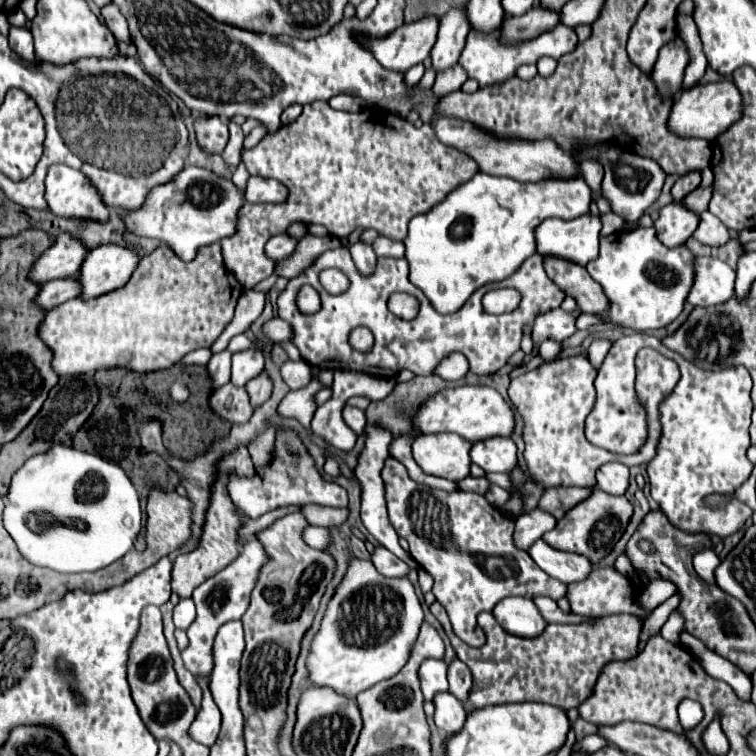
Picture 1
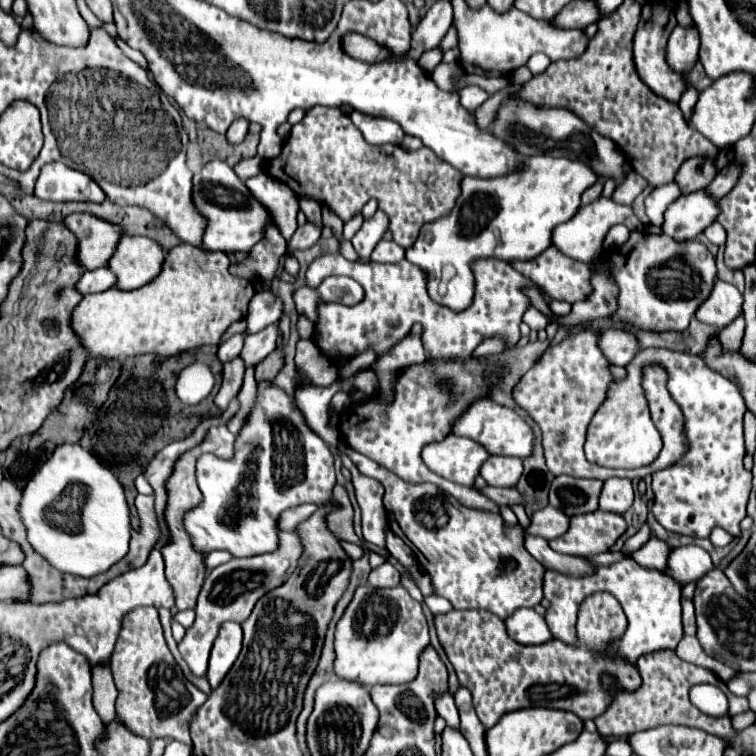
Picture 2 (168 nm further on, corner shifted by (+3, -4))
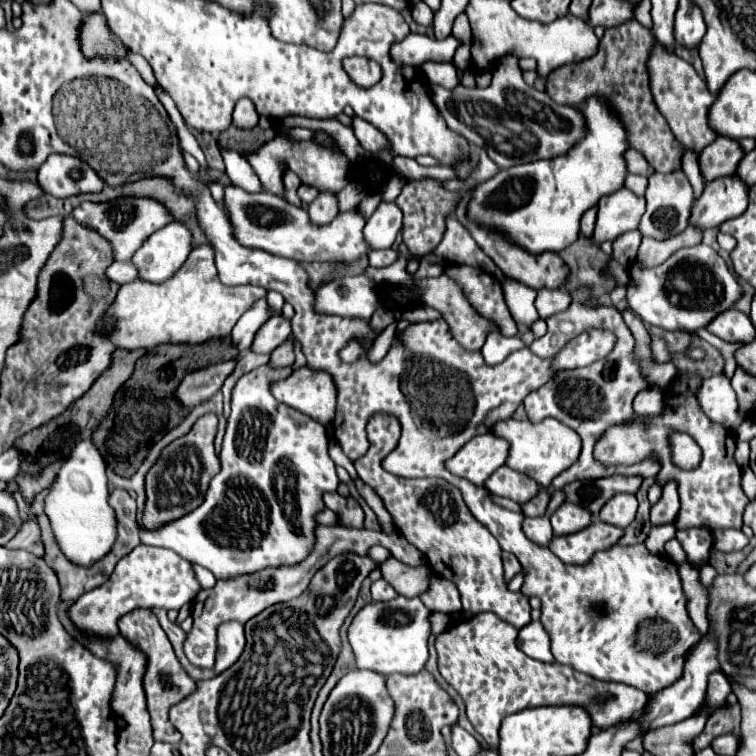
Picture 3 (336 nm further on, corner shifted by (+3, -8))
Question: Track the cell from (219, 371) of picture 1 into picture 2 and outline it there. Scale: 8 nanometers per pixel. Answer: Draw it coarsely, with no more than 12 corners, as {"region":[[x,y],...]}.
{"region":[[245,331],[231,335],[219,347],[219,361],[235,359],[245,341]]}

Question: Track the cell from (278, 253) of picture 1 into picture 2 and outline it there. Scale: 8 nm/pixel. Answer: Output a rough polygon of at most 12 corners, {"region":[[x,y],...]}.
{"region":[[315,223],[297,227],[289,249],[309,249],[321,237]]}

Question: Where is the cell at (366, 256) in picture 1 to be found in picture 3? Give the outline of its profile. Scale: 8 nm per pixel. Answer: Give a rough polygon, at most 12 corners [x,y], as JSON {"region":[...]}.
{"region":[[381,203],[363,229],[371,249],[387,249],[401,229],[401,209]]}

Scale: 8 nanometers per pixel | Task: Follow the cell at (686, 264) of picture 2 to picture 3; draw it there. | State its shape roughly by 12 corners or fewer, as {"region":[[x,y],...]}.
{"region":[[711,247],[631,265],[645,323],[697,331],[735,305],[735,273]]}

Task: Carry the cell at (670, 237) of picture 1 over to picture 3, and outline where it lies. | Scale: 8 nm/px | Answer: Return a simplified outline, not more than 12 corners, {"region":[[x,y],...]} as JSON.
{"region":[[715,179],[693,203],[691,225],[713,229],[747,207],[747,185]]}

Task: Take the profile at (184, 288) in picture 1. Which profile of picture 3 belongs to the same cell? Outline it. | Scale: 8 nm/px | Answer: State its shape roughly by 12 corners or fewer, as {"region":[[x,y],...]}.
{"region":[[195,247],[161,285],[121,285],[97,333],[117,349],[231,335],[267,295]]}

